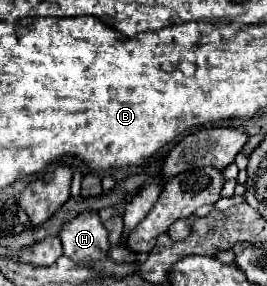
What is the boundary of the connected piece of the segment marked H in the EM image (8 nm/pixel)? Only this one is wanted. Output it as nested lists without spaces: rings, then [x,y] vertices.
[[[82,211],[64,223],[58,233],[64,255],[74,261],[98,261],[108,257],[108,231],[96,211]]]

